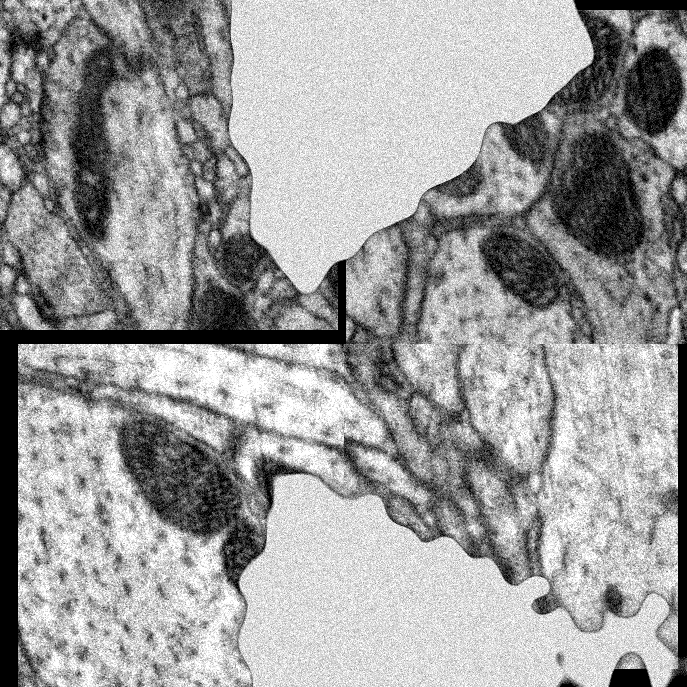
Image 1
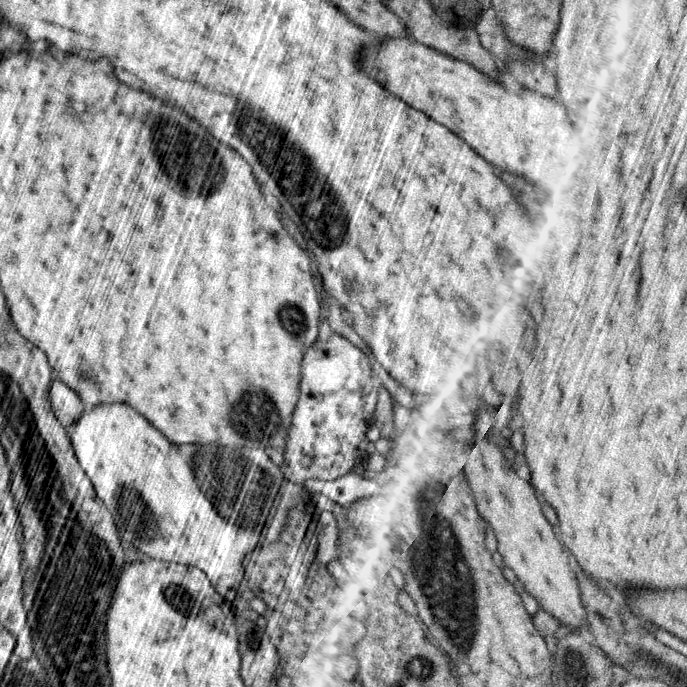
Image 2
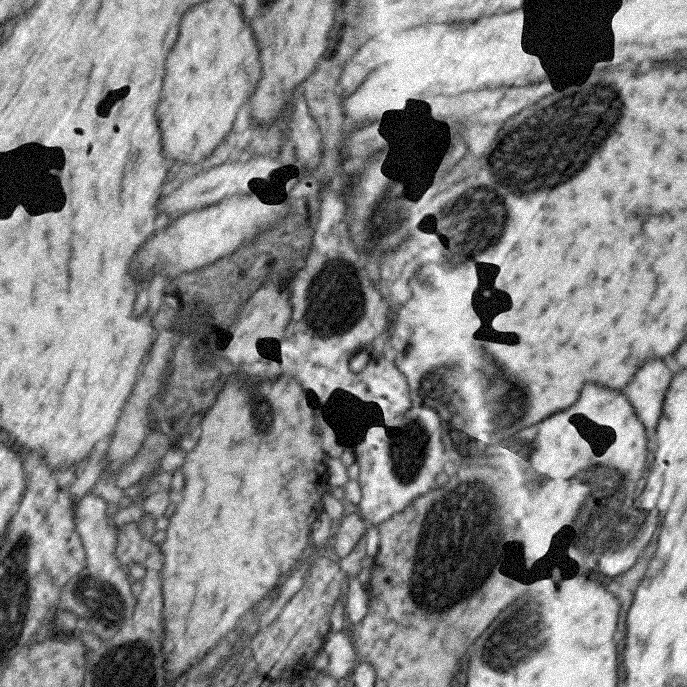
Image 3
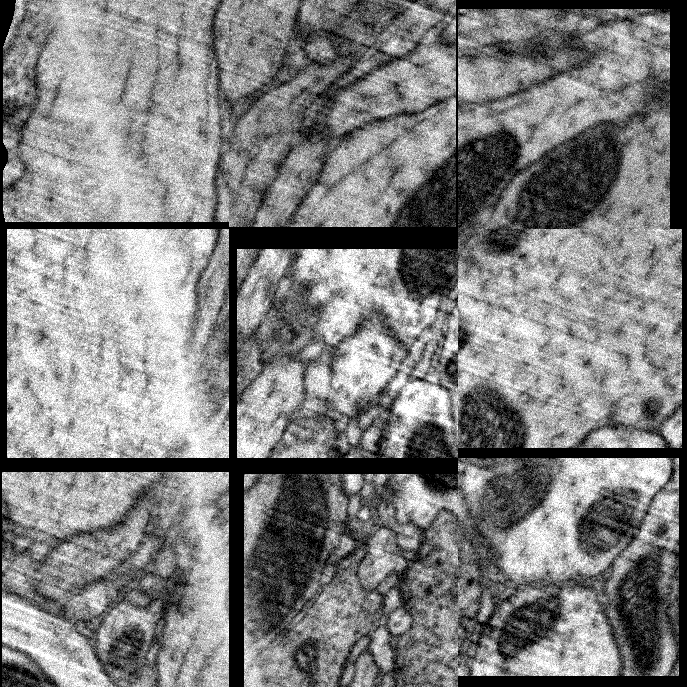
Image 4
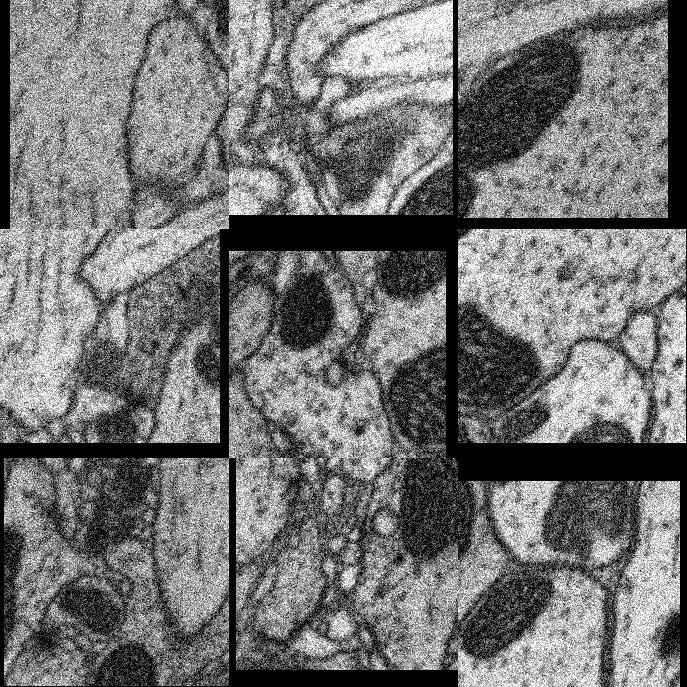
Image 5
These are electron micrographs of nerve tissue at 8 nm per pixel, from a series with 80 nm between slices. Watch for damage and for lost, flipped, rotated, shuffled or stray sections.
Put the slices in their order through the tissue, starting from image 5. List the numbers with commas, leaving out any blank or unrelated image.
5, 3, 1, 4, 2

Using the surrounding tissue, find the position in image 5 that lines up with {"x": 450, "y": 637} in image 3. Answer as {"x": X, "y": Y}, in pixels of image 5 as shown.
{"x": 446, "y": 592}

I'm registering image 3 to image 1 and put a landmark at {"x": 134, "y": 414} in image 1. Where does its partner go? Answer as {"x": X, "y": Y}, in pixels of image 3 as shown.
{"x": 605, "y": 88}

